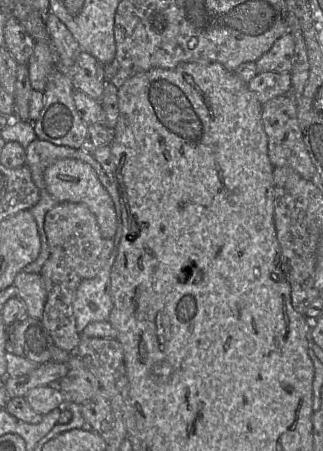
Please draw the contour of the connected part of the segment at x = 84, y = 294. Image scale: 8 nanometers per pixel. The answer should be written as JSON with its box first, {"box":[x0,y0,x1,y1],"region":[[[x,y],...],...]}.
{"box":[72,247,117,333],"region":[[[114,247],[109,259],[98,274],[79,284],[72,302],[76,330],[81,333],[92,322],[108,321],[113,308],[110,295],[110,271],[117,254]]]}

